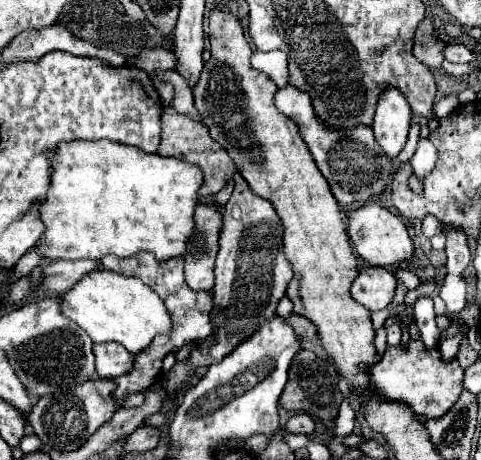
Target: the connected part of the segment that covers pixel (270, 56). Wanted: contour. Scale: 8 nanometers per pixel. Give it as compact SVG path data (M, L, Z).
M256 51L252 55L252 67L266 73L280 89L290 85L290 73L288 73L288 61L284 51L268 51L268 53L260 53Z

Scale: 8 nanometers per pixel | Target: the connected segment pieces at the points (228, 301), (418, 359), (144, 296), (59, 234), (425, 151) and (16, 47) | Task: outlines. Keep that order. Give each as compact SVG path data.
M240 173L234 175L234 191L230 201L224 205L224 225L220 231L220 251L216 257L216 285L212 327L214 333L194 345L190 357L178 361L162 381L162 389L168 393L168 401L174 403L172 393L180 397L190 387L190 379L200 367L210 367L224 359L238 343L246 341L266 319L276 315L276 305L284 297L286 287L292 279L292 265L282 251L282 221L274 211L272 203L254 195Z
M408 341L406 347L388 347L386 353L382 355L382 361L374 363L368 369L370 375L370 387L376 397L384 401L398 401L408 405L416 415L426 415L426 417L440 417L444 415L458 399L462 391L462 377L464 371L458 365L458 361L442 363L438 349L426 351L424 345L418 341Z
M106 269L88 273L62 297L62 311L66 317L76 321L94 343L120 343L132 355L146 349L156 335L172 331L172 319L162 299L144 285L138 277L124 277Z
M116 141L62 143L52 155L54 175L46 203L40 207L46 225L44 237L38 241L40 253L50 259L94 259L104 255L134 257L142 251L154 253L158 259L186 255L186 243L194 235L194 211L202 203L198 189L202 187L202 169L184 159L144 153Z
M420 137L416 153L414 153L412 159L408 161L408 163L412 165L414 177L416 177L420 183L424 183L426 175L434 169L436 159L438 159L438 153L434 151L434 145L430 143L430 139L428 139L428 137Z
M50 25L50 27L42 27L38 31L24 31L22 35L18 35L10 47L6 47L2 51L2 63L16 63L16 61L38 61L42 55L50 53L50 51L68 51L72 55L78 57L96 57L100 61L106 61L114 67L120 67L128 61L126 55L114 51L114 49L106 49L106 47L98 47L90 41L82 41L76 39L76 35L66 27L66 25Z

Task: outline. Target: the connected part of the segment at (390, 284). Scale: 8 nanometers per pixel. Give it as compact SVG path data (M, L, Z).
M364 267L352 283L352 297L370 311L384 309L396 289L396 277L386 267Z

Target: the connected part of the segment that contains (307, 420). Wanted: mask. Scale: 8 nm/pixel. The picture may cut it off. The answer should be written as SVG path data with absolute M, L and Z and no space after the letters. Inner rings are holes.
M296 413L294 417L288 419L288 423L284 425L284 429L308 435L308 433L312 433L316 429L316 419L312 415L308 415L308 413Z

